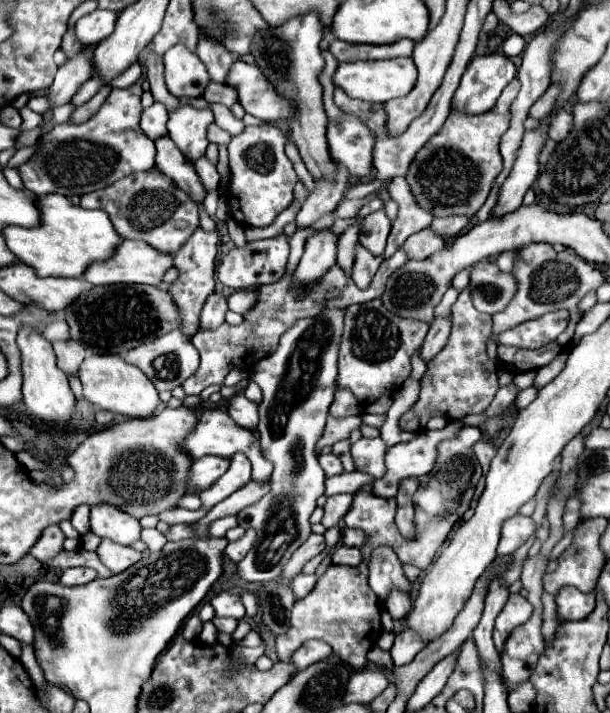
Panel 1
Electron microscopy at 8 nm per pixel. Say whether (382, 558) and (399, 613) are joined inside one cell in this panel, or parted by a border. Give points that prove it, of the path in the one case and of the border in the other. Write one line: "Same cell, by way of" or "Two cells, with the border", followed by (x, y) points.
Two cells, with the border (382, 602), (385, 599), (387, 599), (389, 593), (391, 592), (391, 589), (399, 588), (401, 591), (410, 592)

